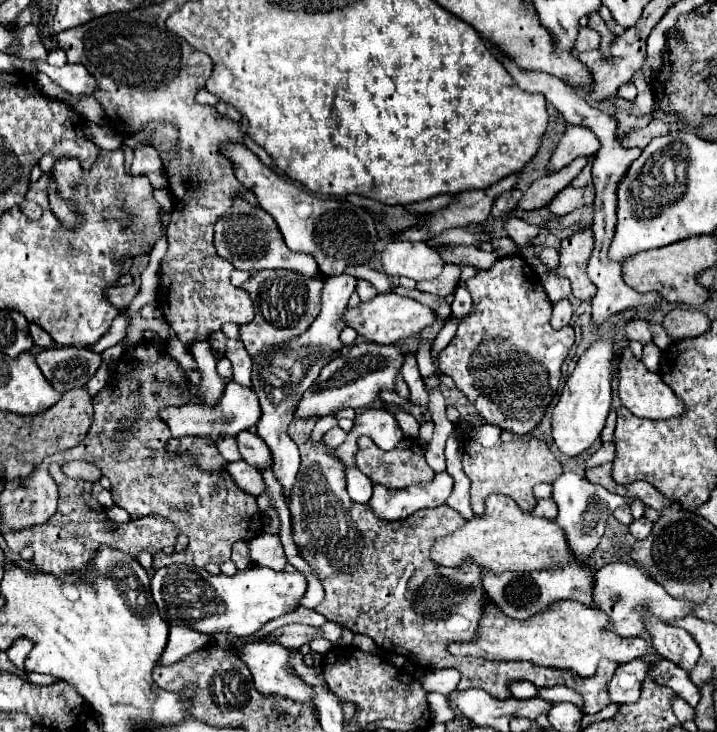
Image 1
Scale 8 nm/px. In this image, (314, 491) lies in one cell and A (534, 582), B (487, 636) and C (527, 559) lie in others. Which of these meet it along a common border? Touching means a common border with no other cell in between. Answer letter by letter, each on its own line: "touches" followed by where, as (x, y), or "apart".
A: touches (481, 581)
B: touches (520, 660)
C: touches (461, 561)

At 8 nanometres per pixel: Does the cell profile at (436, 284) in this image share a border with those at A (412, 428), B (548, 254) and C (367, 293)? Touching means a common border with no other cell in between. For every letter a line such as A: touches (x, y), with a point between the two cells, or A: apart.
A: apart
B: apart
C: apart

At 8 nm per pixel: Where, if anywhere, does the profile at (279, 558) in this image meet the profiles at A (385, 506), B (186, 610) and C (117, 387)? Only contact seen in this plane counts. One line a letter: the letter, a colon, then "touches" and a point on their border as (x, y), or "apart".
A: apart
B: touches (267, 567)
C: touches (255, 537)

